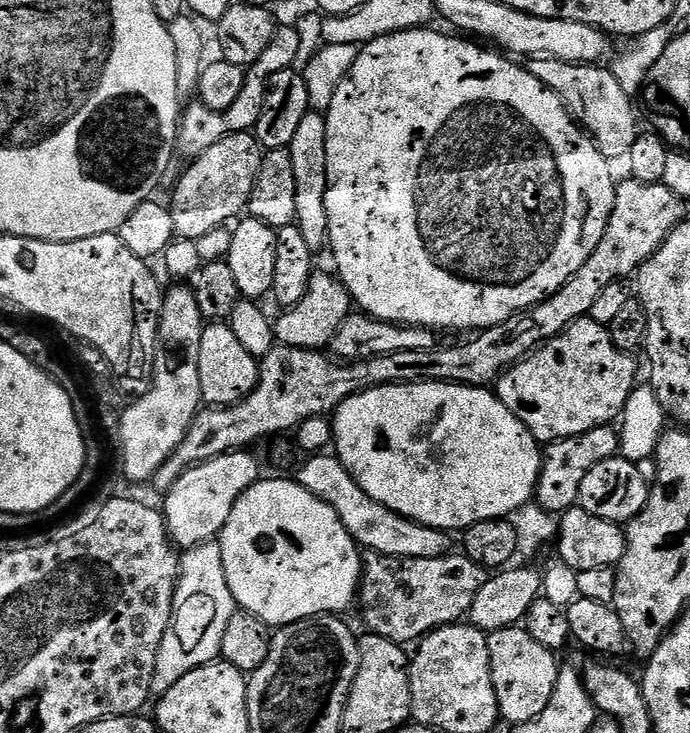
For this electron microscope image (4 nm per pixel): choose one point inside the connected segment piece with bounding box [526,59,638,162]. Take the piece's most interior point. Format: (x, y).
(594, 98)

